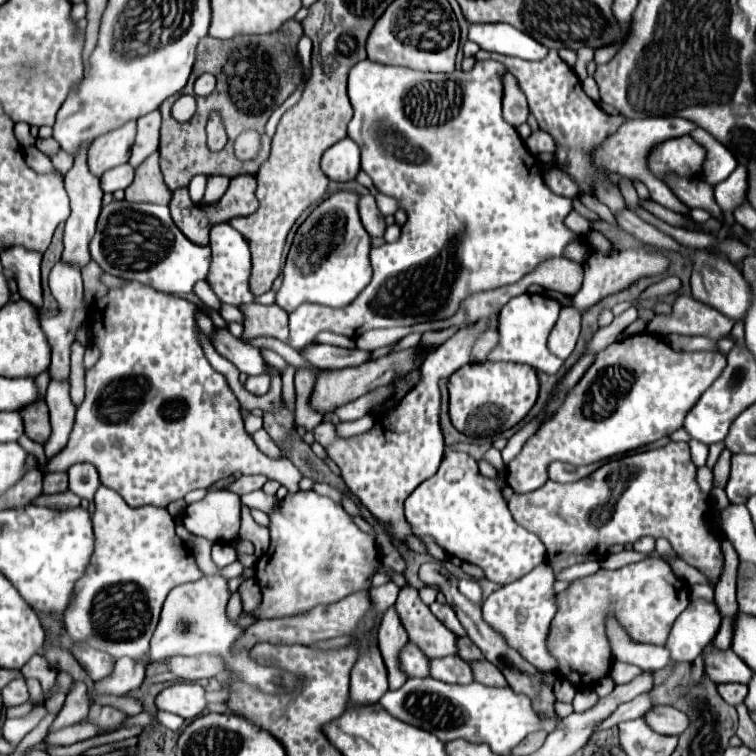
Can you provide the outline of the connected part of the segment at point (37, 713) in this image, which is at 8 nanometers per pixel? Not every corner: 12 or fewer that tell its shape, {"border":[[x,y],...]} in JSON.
{"border":[[34,708],[22,718],[4,720],[4,738],[16,746],[44,716]]}

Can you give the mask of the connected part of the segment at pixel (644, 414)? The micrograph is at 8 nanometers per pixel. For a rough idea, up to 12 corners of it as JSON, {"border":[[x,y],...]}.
{"border":[[646,332],[610,344],[508,464],[546,484],[670,436],[724,366]]}

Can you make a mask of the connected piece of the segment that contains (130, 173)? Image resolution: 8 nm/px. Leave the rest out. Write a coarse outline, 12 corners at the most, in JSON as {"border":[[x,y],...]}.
{"border":[[122,164],[104,172],[104,192],[124,190],[134,178],[134,168]]}

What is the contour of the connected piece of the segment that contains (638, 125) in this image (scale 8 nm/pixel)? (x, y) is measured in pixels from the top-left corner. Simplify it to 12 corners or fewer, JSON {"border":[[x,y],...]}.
{"border":[[684,118],[626,120],[596,152],[608,172],[640,178],[652,200],[688,214],[646,166],[652,146],[690,134]]}

